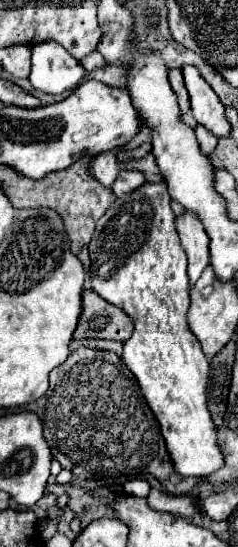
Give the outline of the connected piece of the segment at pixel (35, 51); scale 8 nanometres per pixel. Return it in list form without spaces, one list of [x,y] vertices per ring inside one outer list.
[[[48,41],[32,47],[32,73],[28,79],[34,89],[60,95],[76,89],[84,77],[86,69],[62,45]]]

